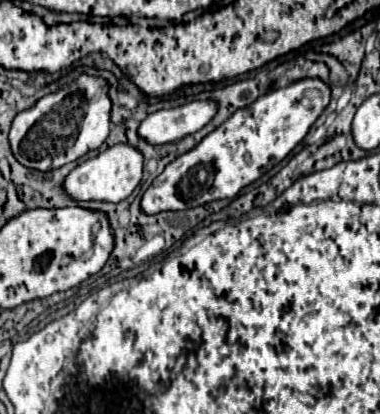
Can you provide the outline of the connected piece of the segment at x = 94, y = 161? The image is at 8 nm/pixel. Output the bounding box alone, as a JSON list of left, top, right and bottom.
[64,144,144,202]

